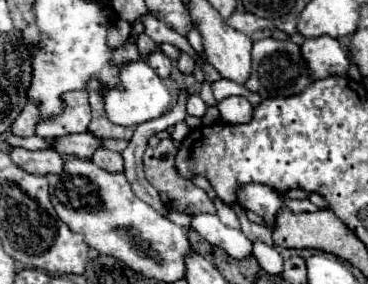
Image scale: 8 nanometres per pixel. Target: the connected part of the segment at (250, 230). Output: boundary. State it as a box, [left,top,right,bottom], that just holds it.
[233,204,273,246]

